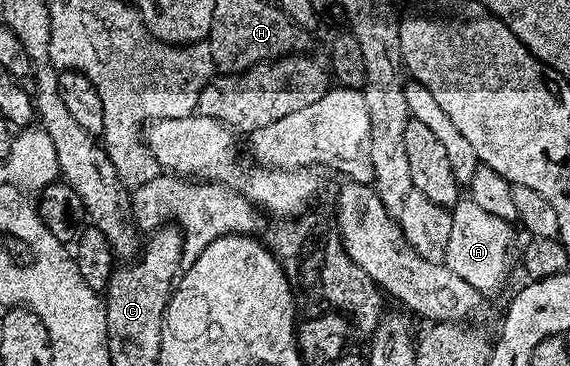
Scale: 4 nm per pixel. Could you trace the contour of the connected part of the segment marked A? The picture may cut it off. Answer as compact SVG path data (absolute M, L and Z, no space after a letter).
M467 196L461 197L451 211L450 240L446 240L444 262L478 291L498 289L508 274L508 261L512 258L513 227L506 220L498 220L498 216L490 216L490 212L478 208Z

